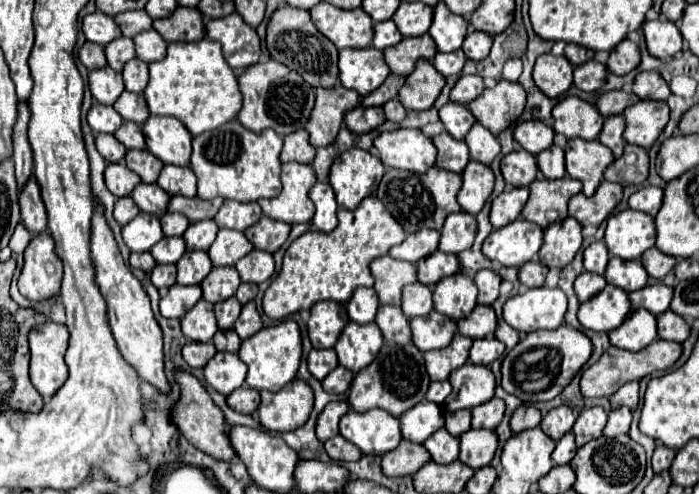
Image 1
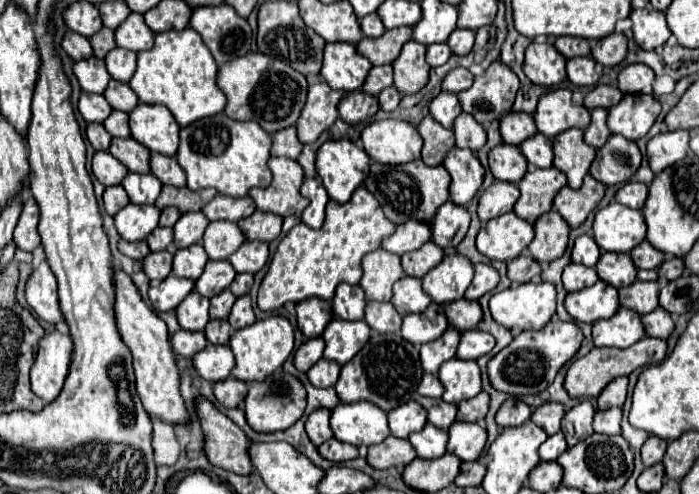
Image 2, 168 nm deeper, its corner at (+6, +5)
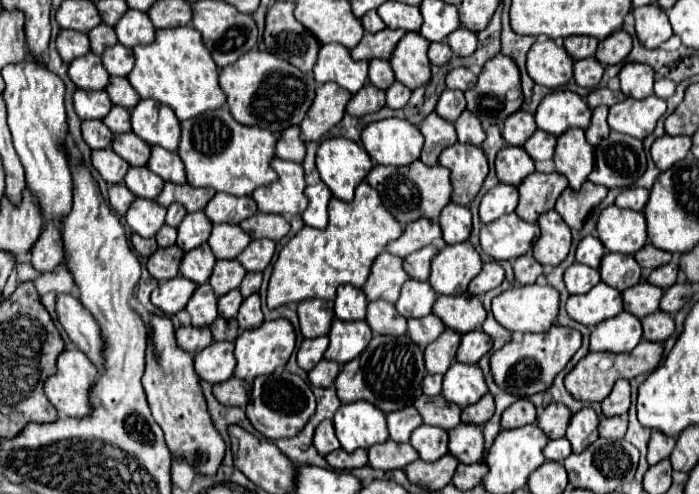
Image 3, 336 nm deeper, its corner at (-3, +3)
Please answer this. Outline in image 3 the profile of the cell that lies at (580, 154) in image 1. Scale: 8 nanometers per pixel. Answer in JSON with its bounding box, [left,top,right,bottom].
[555,128,593,190]

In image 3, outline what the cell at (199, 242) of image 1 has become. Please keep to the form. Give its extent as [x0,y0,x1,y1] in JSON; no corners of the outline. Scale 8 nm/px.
[177,212,213,252]

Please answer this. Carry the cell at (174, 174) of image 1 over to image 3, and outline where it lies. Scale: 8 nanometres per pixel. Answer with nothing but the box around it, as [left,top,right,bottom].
[147,146,185,184]

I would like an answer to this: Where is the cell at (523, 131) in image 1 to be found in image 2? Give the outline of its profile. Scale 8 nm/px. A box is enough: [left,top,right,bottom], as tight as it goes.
[500,112,538,146]

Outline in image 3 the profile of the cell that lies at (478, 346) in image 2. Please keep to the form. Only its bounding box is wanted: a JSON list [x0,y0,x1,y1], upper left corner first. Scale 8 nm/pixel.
[457,330,491,364]

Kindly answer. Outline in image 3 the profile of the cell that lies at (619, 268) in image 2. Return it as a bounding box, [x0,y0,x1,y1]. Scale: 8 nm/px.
[599,254,641,292]

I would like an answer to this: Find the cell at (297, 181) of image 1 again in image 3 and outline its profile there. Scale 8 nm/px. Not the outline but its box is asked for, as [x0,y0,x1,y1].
[253,158,309,216]

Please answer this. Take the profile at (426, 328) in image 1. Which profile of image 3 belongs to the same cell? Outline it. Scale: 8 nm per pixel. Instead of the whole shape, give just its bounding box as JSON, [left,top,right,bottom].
[407,314,445,348]

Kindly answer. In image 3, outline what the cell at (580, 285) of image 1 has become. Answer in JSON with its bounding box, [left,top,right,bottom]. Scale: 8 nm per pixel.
[563,262,601,294]

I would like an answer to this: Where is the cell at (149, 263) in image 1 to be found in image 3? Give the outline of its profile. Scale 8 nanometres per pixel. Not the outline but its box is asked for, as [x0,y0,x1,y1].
[131,234,158,256]

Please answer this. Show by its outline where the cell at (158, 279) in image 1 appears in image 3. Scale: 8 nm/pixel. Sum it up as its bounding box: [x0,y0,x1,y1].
[147,246,183,280]

